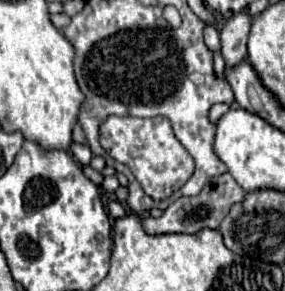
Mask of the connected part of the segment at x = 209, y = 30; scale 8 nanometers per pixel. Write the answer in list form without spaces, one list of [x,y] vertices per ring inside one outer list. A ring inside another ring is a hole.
[[[212,23],[204,25],[204,41],[210,47],[210,51],[220,49],[220,39],[218,39],[218,29]]]

